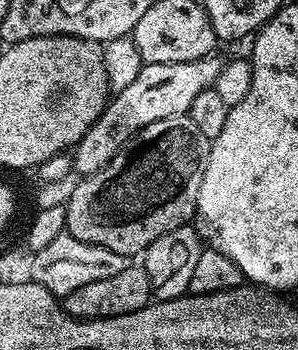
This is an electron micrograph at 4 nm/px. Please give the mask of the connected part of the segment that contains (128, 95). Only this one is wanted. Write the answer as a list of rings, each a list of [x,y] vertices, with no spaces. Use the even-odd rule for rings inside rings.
[[[215,54],[207,55],[198,61],[181,63],[145,63],[126,89],[115,92],[104,106],[104,112],[90,125],[90,129],[79,139],[71,152],[72,170],[77,176],[93,175],[106,166],[124,148],[124,144],[146,125],[162,121],[162,117],[187,115],[194,97],[202,89],[213,86],[220,72],[221,60]]]

